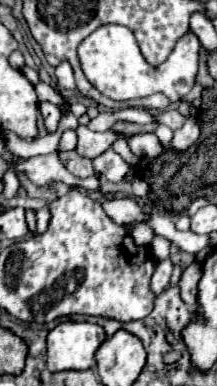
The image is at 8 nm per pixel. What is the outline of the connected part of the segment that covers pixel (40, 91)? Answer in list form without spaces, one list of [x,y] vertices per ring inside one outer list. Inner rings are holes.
[[[44,82],[36,84],[35,91],[39,102],[48,101],[52,102],[52,104],[62,104],[62,102],[64,102],[64,98],[62,98],[52,86],[48,86],[48,84],[44,84]]]

